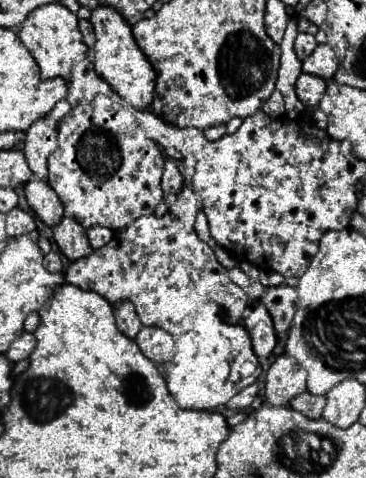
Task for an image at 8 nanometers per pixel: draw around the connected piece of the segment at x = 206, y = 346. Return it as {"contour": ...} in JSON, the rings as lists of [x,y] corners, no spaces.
{"contour":[[[214,303],[202,307],[194,319],[192,331],[176,341],[176,353],[166,365],[166,371],[168,389],[176,397],[176,403],[184,409],[198,411],[214,411],[216,407],[226,405],[238,391],[256,383],[262,373],[244,327],[220,321]]]}

